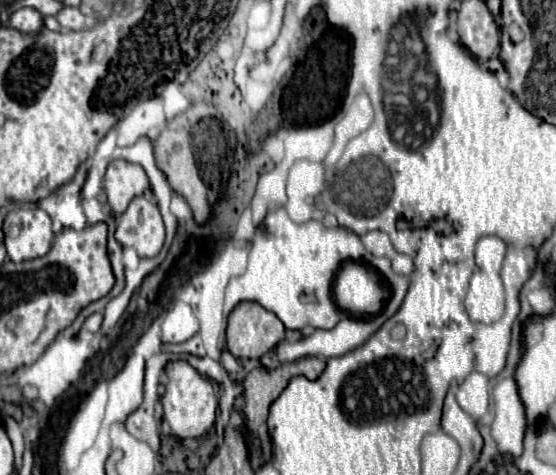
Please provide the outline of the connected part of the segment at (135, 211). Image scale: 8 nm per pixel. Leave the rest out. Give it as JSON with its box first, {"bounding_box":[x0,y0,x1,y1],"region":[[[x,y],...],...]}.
{"bounding_box":[115,194,165,258],"region":[[[141,194],[131,200],[129,208],[117,220],[115,238],[121,246],[135,248],[139,258],[155,258],[159,254],[159,250],[163,248],[163,242],[165,242],[165,226],[163,226],[159,208],[155,206],[155,202],[151,200],[149,194]]]}

